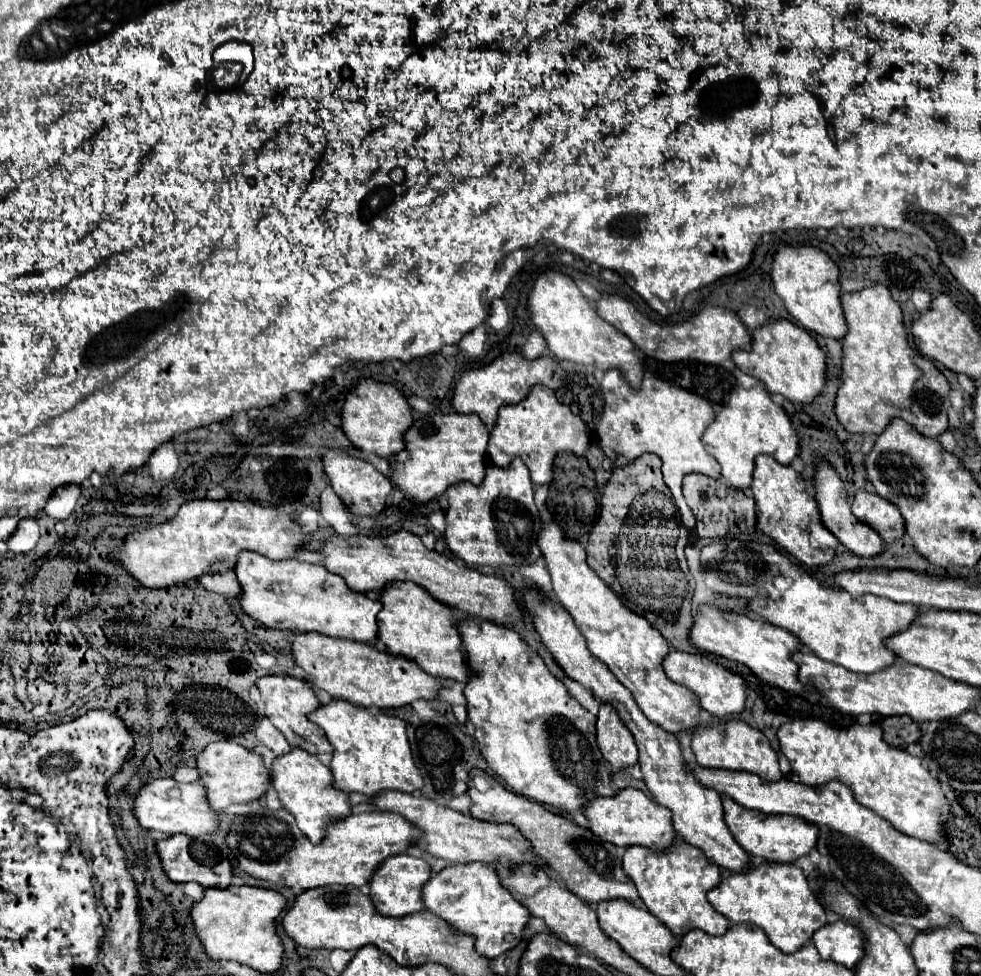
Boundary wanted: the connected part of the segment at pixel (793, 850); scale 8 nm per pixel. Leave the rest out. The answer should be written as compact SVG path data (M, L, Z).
M722 797L724 801L724 819L730 827L734 839L756 859L768 859L776 863L792 863L802 855L808 855L818 841L818 827L808 821L802 821L794 815L762 815L758 811L746 809L732 799Z

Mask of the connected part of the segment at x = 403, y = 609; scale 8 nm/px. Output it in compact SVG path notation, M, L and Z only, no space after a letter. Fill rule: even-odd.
M394 581L382 591L382 613L378 617L378 639L394 655L404 655L414 659L426 673L434 677L468 681L472 669L466 661L466 649L458 631L458 619L452 613L452 607L436 601L424 587L418 587L410 581Z

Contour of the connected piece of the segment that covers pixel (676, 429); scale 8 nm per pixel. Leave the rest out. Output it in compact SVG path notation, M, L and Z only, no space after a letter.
M610 369L602 379L604 395L604 413L596 427L598 445L616 467L632 463L642 453L654 453L662 459L662 475L668 485L672 499L680 511L682 525L688 531L694 531L694 517L690 507L682 497L682 479L688 473L702 473L712 479L720 479L720 467L714 457L710 457L702 445L702 435L706 427L714 421L712 405L692 395L680 387L668 385L656 377L646 377L642 389L632 389L620 375L620 371Z

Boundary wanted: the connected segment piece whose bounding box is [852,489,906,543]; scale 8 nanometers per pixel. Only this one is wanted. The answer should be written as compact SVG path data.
M860 489L852 499L852 513L862 523L876 529L886 543L892 543L906 533L904 517L900 515L898 507L894 507L876 493L868 493Z

